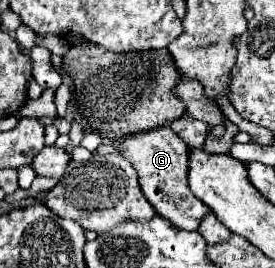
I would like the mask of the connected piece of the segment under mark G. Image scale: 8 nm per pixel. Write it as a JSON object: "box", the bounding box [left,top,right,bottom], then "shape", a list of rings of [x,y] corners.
{"box":[114,126,210,230],"shape":[[[162,126],[156,130],[140,132],[134,136],[124,138],[122,142],[114,142],[116,148],[122,150],[122,156],[128,158],[128,162],[136,168],[140,186],[144,196],[150,200],[150,204],[156,208],[156,212],[170,220],[176,228],[182,230],[198,230],[202,218],[210,212],[210,208],[194,198],[190,186],[188,186],[188,154],[190,148],[178,134],[170,130],[170,126]]]}

